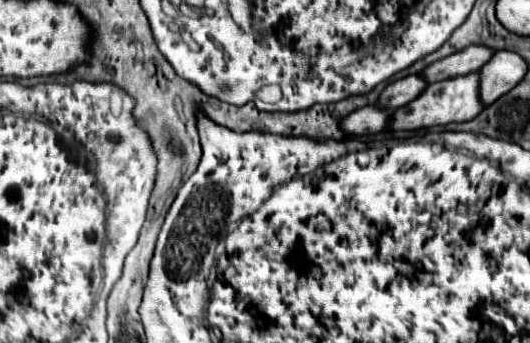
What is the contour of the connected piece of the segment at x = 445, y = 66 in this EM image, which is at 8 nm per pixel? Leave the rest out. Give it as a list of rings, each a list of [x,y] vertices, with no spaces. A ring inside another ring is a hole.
[[[471,45],[463,51],[457,51],[441,61],[427,65],[419,75],[427,79],[427,83],[437,83],[443,79],[453,79],[455,75],[467,75],[471,71],[479,71],[489,59],[493,51],[483,45]]]

